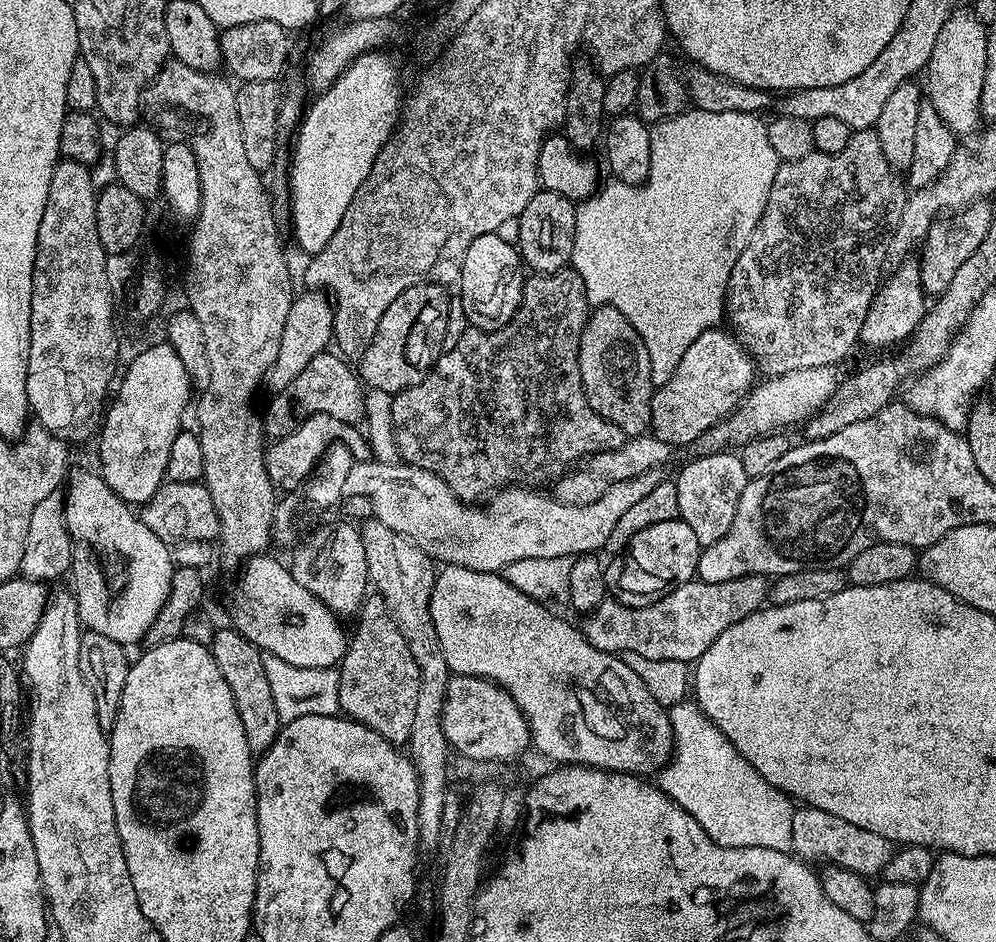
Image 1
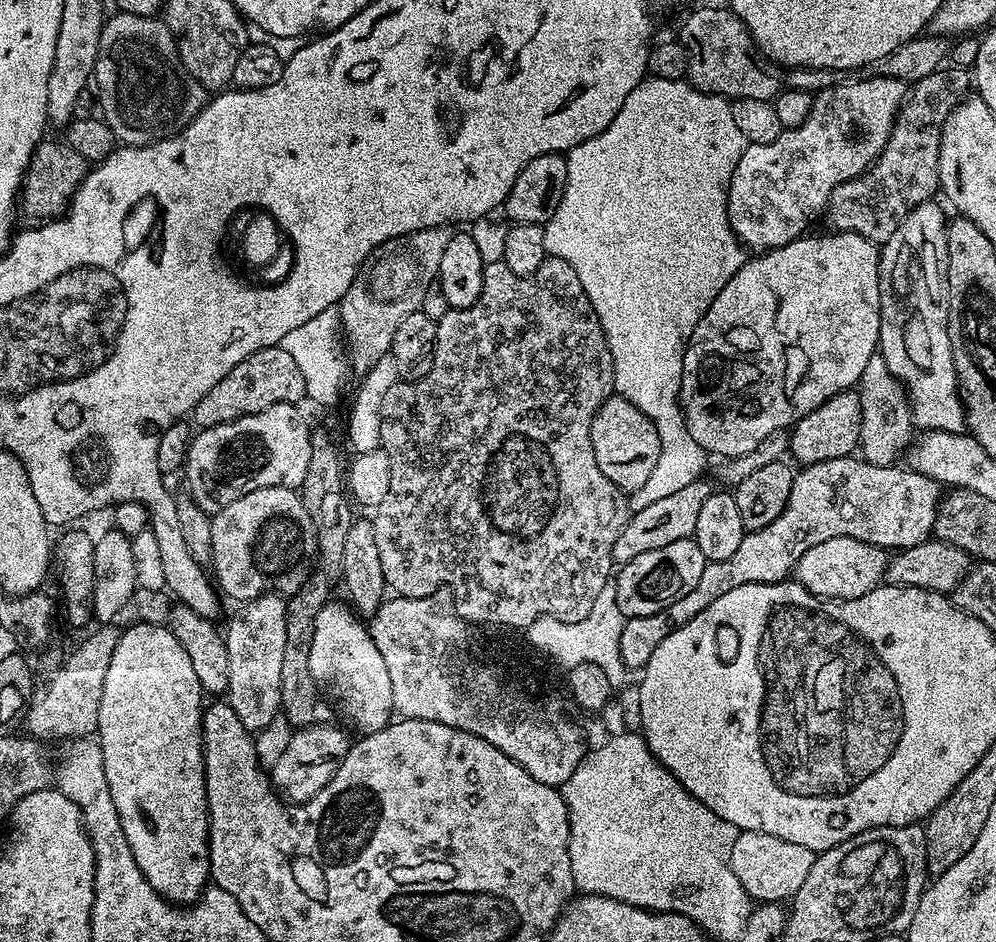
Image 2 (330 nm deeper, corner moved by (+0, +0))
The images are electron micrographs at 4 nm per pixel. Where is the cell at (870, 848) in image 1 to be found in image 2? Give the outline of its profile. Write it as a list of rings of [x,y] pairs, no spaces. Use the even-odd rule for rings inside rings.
[[[737,831],[734,850],[730,850],[730,864],[734,878],[742,882],[742,890],[756,902],[788,902],[795,896],[798,886],[806,882],[810,866],[814,866],[817,853],[786,842],[786,838],[774,838],[774,834]]]

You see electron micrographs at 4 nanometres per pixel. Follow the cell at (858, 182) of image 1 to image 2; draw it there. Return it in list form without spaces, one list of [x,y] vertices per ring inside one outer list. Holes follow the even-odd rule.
[[[942,66],[934,74],[926,74],[917,84],[911,85],[904,105],[900,107],[900,113],[892,123],[892,136],[889,137],[884,149],[876,157],[868,171],[852,180],[842,182],[832,191],[828,199],[826,220],[832,223],[831,227],[836,230],[851,230],[862,234],[871,244],[882,246],[898,230],[898,226],[906,218],[906,214],[917,204],[927,204],[937,195],[940,186],[940,139],[944,123],[950,113],[956,109],[961,100],[970,92],[970,72],[965,68],[948,68]]]

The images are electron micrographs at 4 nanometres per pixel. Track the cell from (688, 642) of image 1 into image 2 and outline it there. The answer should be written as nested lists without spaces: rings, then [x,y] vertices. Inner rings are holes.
[[[829,538],[827,542],[818,542],[818,546],[810,546],[810,550],[806,550],[802,558],[798,558],[794,580],[822,600],[853,600],[881,587],[889,559],[889,553],[885,549],[862,542],[858,538]]]

